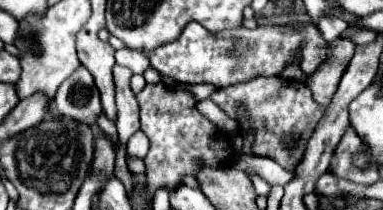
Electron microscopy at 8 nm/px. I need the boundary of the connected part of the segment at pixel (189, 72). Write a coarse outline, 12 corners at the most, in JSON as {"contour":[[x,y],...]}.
{"contour":[[189,23],[149,51],[151,67],[187,85],[227,87],[277,75],[303,43],[311,75],[327,57],[317,27],[211,33]]}

